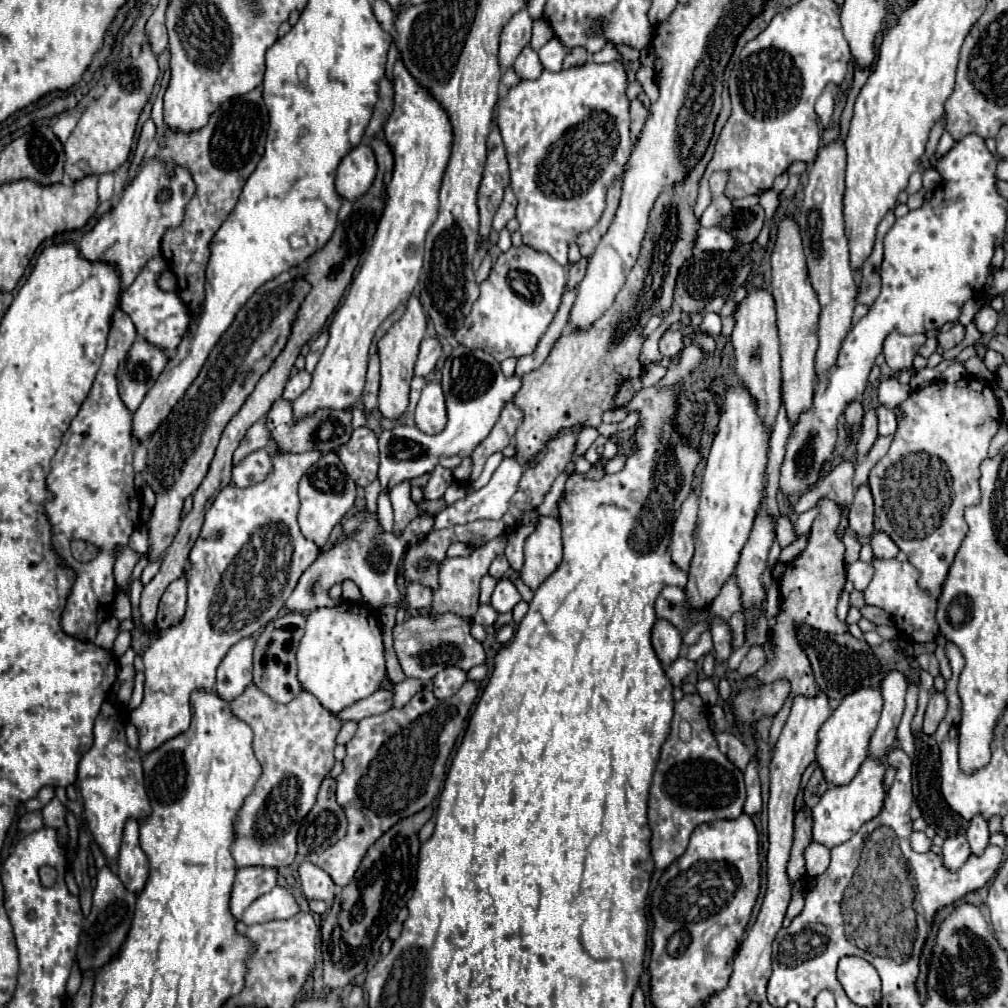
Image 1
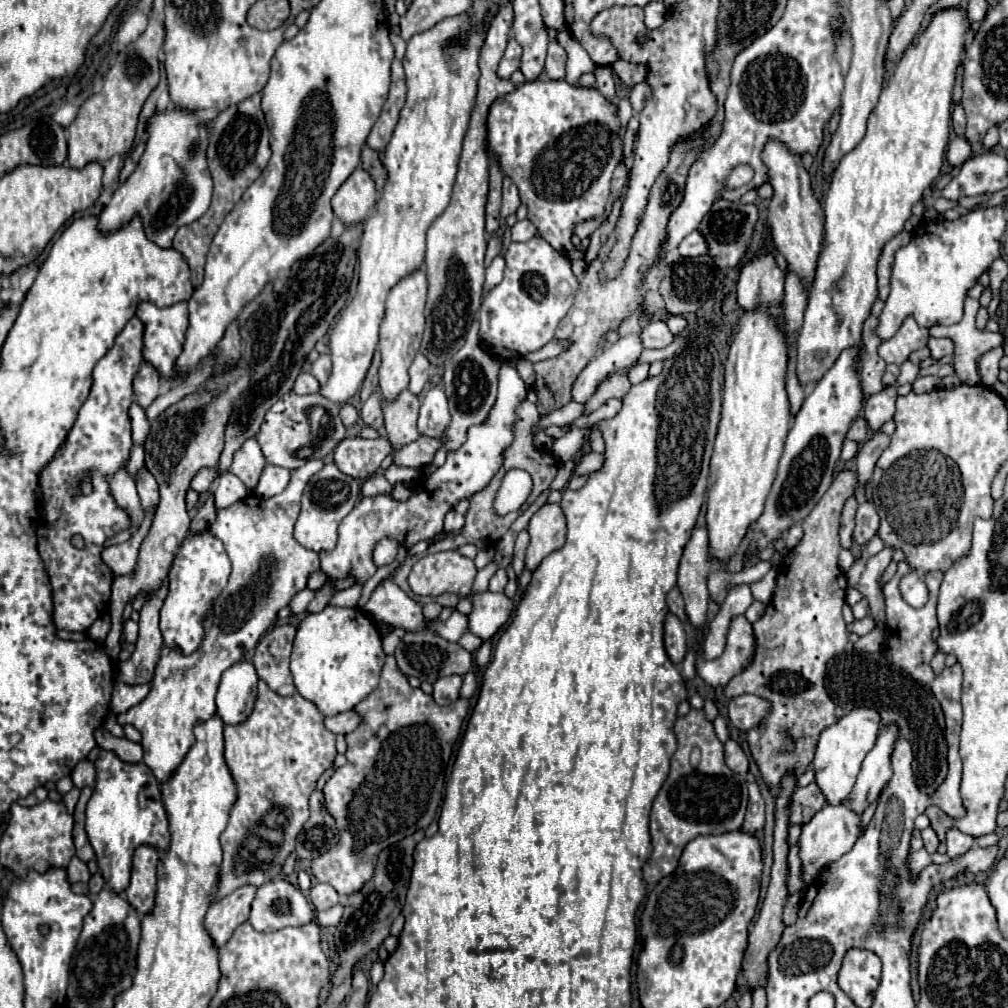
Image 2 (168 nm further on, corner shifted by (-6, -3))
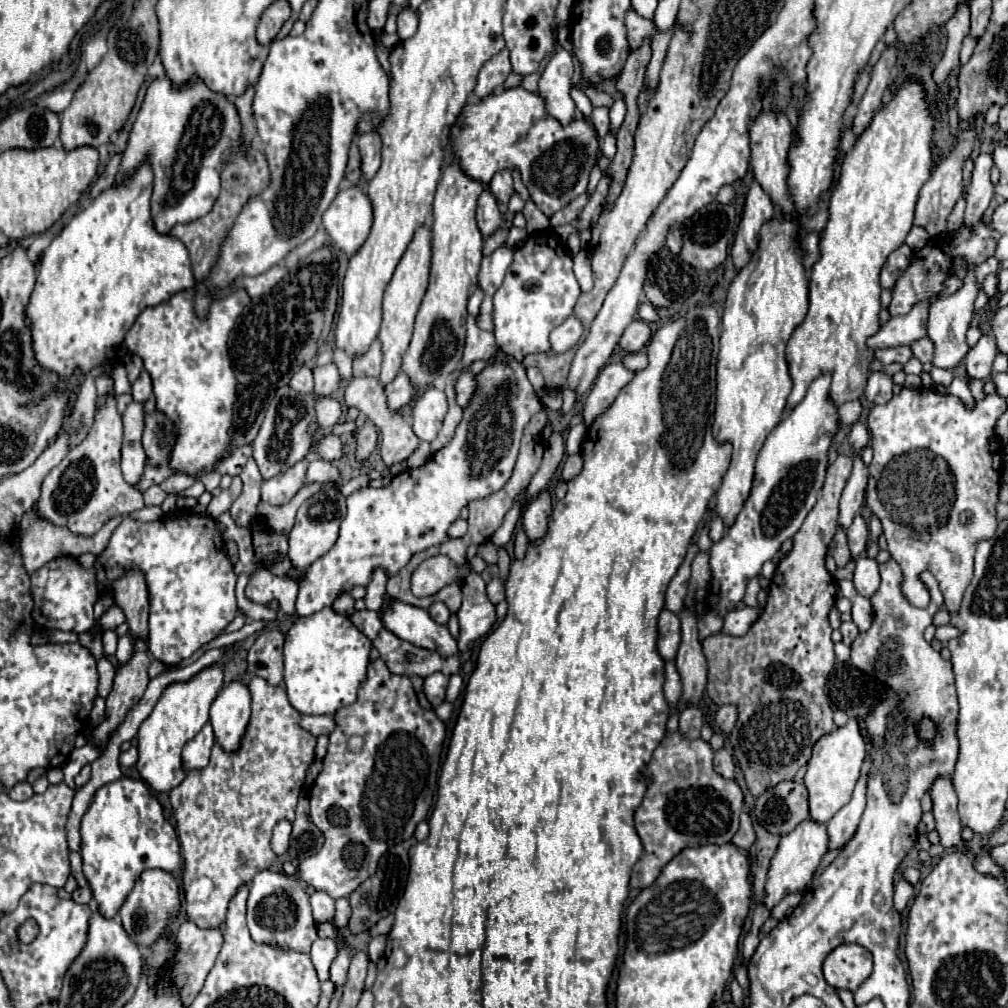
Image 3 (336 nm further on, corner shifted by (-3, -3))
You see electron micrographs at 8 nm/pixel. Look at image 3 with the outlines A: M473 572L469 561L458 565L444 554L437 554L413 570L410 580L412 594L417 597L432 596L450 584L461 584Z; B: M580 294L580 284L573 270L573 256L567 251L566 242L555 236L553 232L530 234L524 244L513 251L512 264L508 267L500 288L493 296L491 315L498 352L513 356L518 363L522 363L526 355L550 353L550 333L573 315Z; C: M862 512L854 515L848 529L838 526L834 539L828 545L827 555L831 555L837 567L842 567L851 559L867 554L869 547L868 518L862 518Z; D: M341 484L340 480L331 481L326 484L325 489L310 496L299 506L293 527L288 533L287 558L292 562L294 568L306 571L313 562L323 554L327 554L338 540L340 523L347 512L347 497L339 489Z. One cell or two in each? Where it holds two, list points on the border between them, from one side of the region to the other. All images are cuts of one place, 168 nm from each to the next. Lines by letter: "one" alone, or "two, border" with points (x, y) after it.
A: one
B: one
C: two, border (846, 529), (847, 545), (853, 558)
D: one

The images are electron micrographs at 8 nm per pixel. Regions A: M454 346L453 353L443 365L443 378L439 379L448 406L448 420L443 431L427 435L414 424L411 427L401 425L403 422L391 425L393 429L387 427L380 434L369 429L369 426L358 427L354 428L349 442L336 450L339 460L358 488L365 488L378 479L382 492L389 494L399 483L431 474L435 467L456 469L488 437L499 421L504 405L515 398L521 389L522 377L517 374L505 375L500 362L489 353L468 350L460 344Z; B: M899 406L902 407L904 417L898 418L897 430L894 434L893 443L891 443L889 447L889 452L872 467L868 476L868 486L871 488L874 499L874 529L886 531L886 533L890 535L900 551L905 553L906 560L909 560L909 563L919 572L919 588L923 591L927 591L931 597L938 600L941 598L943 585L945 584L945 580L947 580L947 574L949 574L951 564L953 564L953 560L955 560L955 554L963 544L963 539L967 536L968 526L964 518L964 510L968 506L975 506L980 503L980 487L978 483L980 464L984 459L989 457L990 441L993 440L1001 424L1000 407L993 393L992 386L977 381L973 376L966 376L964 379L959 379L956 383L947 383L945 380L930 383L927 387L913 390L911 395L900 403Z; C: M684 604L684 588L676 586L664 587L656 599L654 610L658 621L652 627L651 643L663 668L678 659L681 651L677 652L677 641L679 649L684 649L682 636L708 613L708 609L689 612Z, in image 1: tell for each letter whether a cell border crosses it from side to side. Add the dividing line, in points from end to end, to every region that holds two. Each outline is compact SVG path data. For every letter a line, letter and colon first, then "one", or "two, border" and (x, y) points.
A: two, border (378, 434), (379, 456), (378, 478)
B: one
C: two, border (658, 620), (660, 618), (666, 619), (682, 635)

